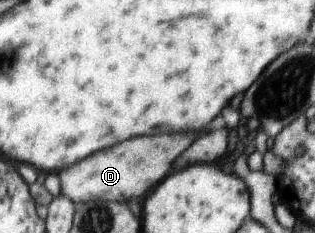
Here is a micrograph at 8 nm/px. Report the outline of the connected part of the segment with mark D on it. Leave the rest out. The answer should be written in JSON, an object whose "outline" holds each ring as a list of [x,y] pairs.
{"outline":[[[162,134],[162,136],[144,136],[124,142],[122,146],[102,150],[92,154],[85,161],[70,166],[59,174],[62,192],[70,196],[75,203],[92,201],[140,201],[156,190],[172,170],[174,160],[190,148],[194,134]]]}

